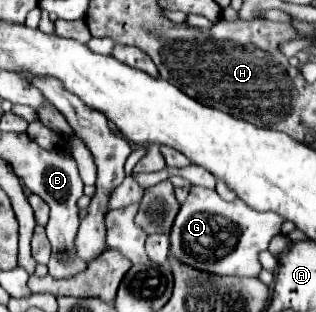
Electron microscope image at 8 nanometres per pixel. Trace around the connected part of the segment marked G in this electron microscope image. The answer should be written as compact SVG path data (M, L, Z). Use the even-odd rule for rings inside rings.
M192 187L176 215L170 233L170 251L176 259L196 269L218 275L256 277L262 269L258 253L268 249L270 239L280 233L282 221L284 219L276 213L260 213L256 209L250 209L242 199L228 203L220 199L212 189Z

